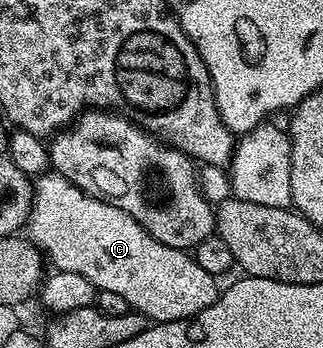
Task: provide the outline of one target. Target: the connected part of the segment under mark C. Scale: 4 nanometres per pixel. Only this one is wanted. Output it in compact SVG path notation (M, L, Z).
M56 173L36 176L27 238L40 249L42 256L56 270L79 273L87 277L87 281L91 281L91 285L95 285L98 291L119 293L119 297L127 301L130 309L153 323L191 319L203 313L203 309L216 301L219 294L218 280L207 273L207 269L202 269L189 251L180 251L163 245L163 241L155 241L155 237L151 237L147 229L135 221L135 217L123 213L123 209L107 201L96 199L94 195L86 195L75 184L68 183L62 175Z

